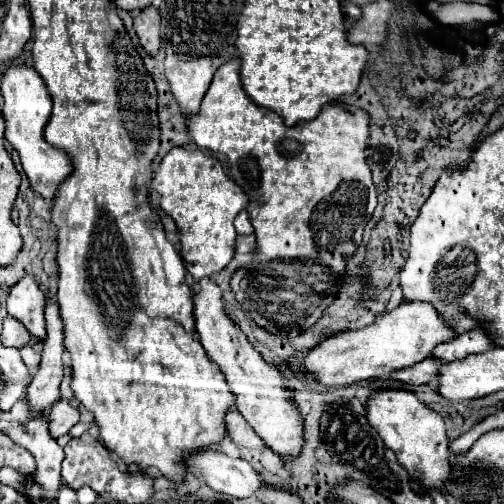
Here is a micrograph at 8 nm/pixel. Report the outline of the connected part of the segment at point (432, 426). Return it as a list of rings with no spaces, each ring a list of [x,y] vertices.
[[[374,388],[366,402],[368,424],[380,434],[386,448],[396,452],[396,458],[408,472],[414,476],[412,486],[418,490],[416,482],[426,488],[442,490],[444,480],[448,478],[448,436],[444,430],[444,420],[438,412],[422,404],[414,392],[400,388]]]

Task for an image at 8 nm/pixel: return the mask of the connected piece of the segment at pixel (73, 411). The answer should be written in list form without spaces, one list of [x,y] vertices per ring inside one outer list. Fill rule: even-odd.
[[[58,400],[56,408],[50,408],[50,432],[52,436],[60,438],[62,434],[68,434],[74,424],[80,420],[80,410],[68,402],[68,400]]]

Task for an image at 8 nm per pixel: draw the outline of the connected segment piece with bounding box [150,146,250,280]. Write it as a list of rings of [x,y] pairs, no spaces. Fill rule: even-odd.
[[[174,146],[162,158],[150,188],[160,192],[160,206],[174,218],[182,234],[182,256],[194,280],[224,270],[236,254],[234,218],[248,208],[250,196],[224,172],[222,164],[202,150]]]

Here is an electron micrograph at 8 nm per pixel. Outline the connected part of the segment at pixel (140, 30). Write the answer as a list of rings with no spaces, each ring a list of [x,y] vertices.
[[[146,6],[134,16],[134,30],[144,50],[156,54],[160,48],[160,14],[154,6]]]

